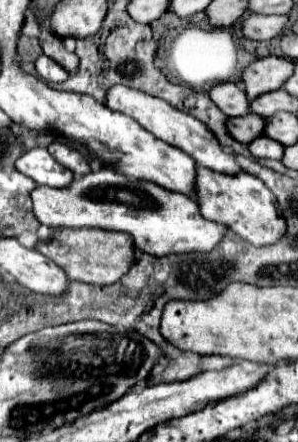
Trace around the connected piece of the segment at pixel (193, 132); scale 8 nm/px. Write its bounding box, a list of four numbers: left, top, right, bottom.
[104,84,244,176]

